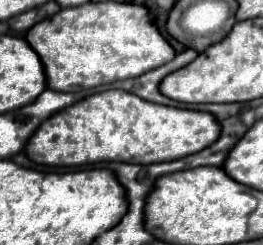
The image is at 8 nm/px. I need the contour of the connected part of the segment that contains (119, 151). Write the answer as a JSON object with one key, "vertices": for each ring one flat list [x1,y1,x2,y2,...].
{"vertices":[[104,90,48,118,28,140,26,154,36,164,84,166,96,162,170,162,204,150,218,138,220,124,208,112,146,102,124,90]]}

